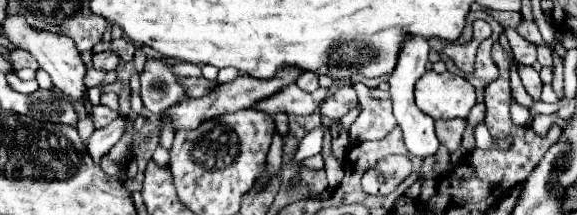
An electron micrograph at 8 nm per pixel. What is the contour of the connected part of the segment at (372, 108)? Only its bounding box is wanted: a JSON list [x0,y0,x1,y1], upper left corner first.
[349,83,397,141]

